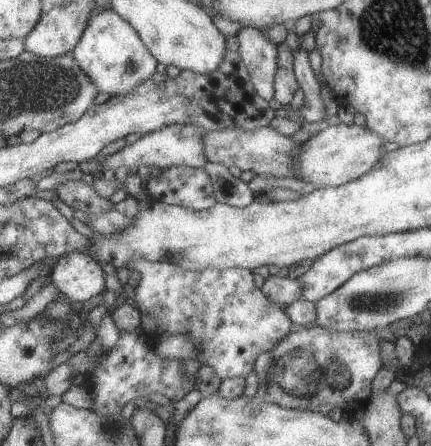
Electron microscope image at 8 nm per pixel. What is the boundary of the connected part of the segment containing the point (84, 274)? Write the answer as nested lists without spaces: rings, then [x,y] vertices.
[[[83,251],[60,256],[52,281],[61,293],[72,301],[90,301],[106,293],[106,271],[102,263]]]

